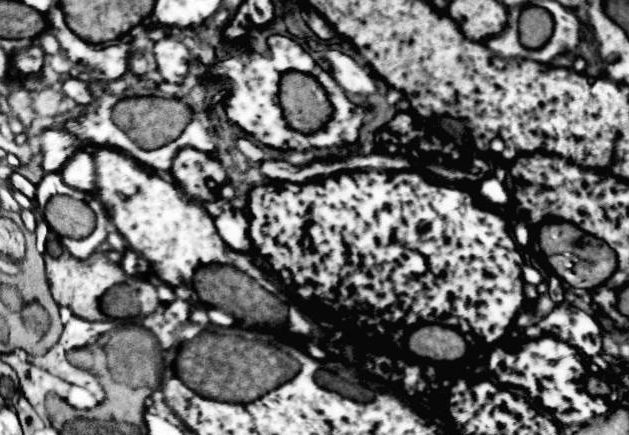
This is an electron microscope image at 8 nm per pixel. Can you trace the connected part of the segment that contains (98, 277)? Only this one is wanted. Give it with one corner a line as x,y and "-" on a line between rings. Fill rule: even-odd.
62,252
58,258
52,258
50,254
44,254
46,260
46,276
50,282
50,292
58,306
68,306
76,316
84,320
106,320
106,316
100,310
100,296
114,284
126,282
126,274
118,264
112,264
104,252
94,252
86,260
76,260
70,256
70,252

